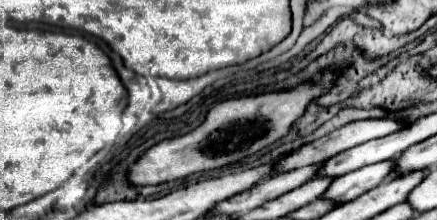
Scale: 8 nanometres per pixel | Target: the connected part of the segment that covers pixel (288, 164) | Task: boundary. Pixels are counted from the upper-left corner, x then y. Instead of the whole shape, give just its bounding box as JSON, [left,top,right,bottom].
[276,117,404,171]

